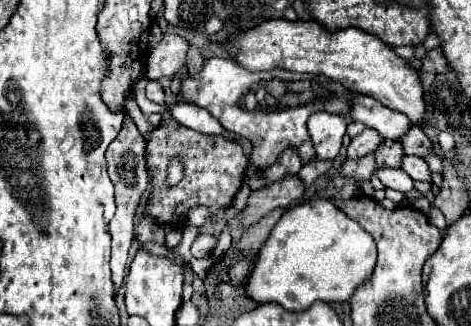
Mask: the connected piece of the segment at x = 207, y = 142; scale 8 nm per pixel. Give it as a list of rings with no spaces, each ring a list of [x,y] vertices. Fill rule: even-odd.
[[[164,119],[152,133],[146,147],[148,169],[154,175],[152,193],[148,197],[148,213],[158,223],[180,223],[182,217],[194,205],[208,205],[212,215],[216,215],[222,207],[228,207],[232,197],[242,185],[244,171],[248,167],[248,157],[244,157],[242,147],[232,139],[224,139],[222,135],[204,135],[180,125],[176,119]],[[172,157],[180,157],[184,161],[184,179],[172,187],[164,187],[166,167]]]

